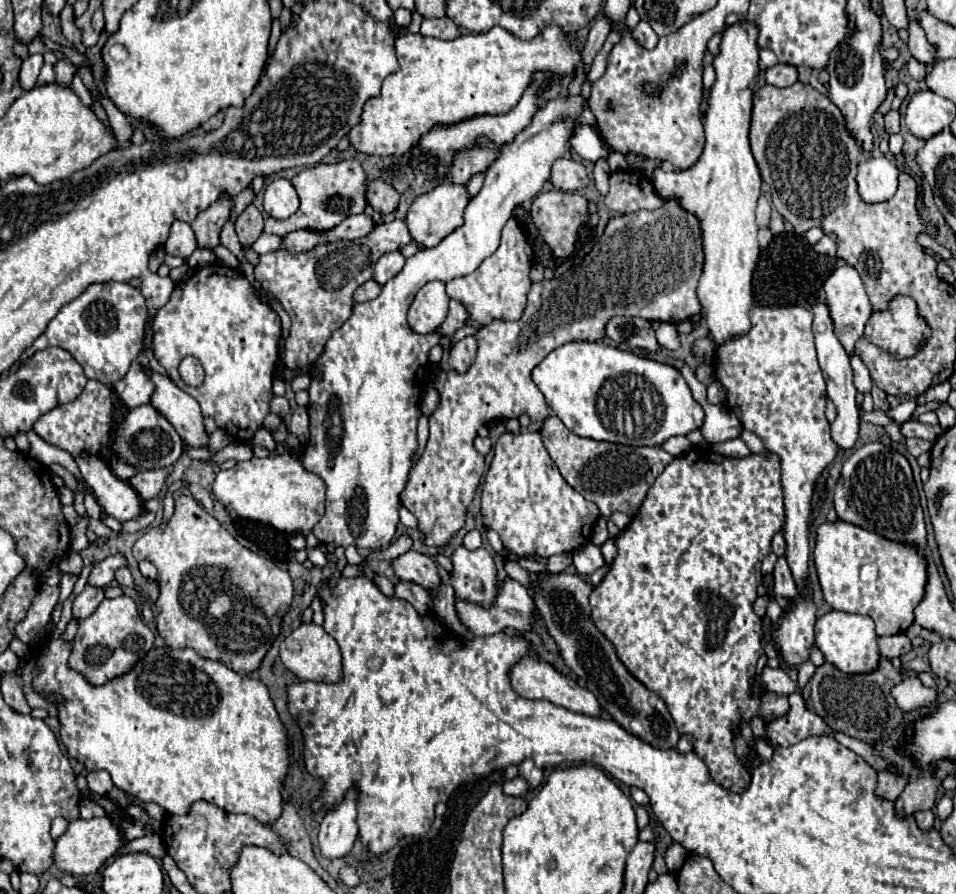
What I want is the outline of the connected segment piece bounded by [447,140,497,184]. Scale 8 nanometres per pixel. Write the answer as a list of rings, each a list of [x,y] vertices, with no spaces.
[[[483,140],[483,144],[479,148],[471,148],[467,152],[459,152],[459,156],[455,156],[455,160],[451,164],[451,174],[447,176],[447,180],[455,182],[455,184],[467,184],[473,174],[487,170],[495,158],[497,158],[497,150],[491,148],[491,144],[487,144],[487,140]]]

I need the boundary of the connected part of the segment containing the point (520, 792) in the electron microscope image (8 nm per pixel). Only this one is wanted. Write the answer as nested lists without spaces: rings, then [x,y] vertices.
[[[515,778],[515,780],[503,784],[503,792],[509,794],[509,796],[525,796],[529,792],[529,788],[527,788],[527,782],[525,780]]]

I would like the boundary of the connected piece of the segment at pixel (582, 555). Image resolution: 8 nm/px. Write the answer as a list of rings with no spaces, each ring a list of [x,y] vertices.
[[[589,542],[573,552],[573,564],[581,576],[591,576],[597,568],[605,566],[605,558],[601,554],[601,548]]]

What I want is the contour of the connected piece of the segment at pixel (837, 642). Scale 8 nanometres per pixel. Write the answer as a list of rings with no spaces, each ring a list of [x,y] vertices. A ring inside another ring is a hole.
[[[831,610],[815,622],[815,646],[823,652],[825,660],[835,664],[841,672],[871,672],[879,664],[879,648],[875,624],[869,616]]]

